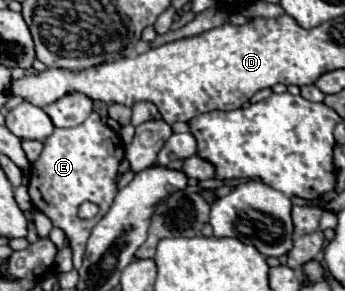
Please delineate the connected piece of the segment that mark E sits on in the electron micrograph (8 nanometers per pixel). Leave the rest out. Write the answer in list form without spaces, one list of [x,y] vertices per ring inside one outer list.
[[[96,111],[90,113],[90,117],[70,129],[54,129],[54,133],[44,141],[44,149],[40,157],[30,167],[30,183],[28,193],[34,203],[34,207],[44,213],[54,227],[62,229],[70,249],[74,267],[80,269],[84,253],[86,253],[86,241],[92,231],[92,221],[78,217],[78,207],[84,201],[92,201],[100,207],[100,217],[94,219],[100,221],[104,213],[108,213],[114,195],[116,195],[116,177],[118,177],[118,165],[124,157],[124,143],[116,131],[112,131],[108,125],[100,121],[100,115]]]

